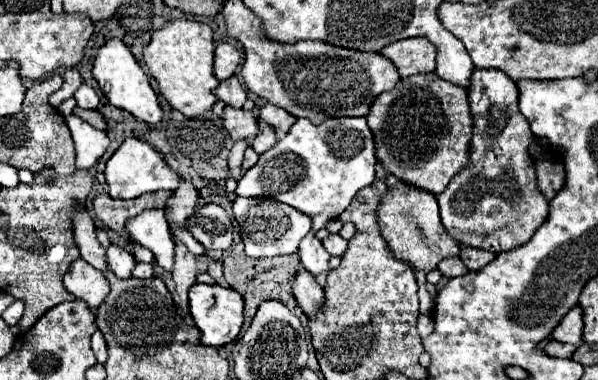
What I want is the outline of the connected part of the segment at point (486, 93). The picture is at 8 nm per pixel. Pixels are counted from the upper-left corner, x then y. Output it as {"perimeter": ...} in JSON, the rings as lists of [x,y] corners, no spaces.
{"perimeter":[[[474,70],[472,82],[468,88],[468,102],[472,112],[472,140],[470,140],[470,160],[468,164],[450,180],[446,190],[438,194],[442,224],[448,234],[458,240],[462,246],[482,248],[494,254],[514,250],[526,244],[534,232],[548,218],[548,200],[536,184],[536,168],[528,154],[528,146],[534,140],[534,134],[528,126],[528,120],[518,110],[518,88],[500,70]]]}

